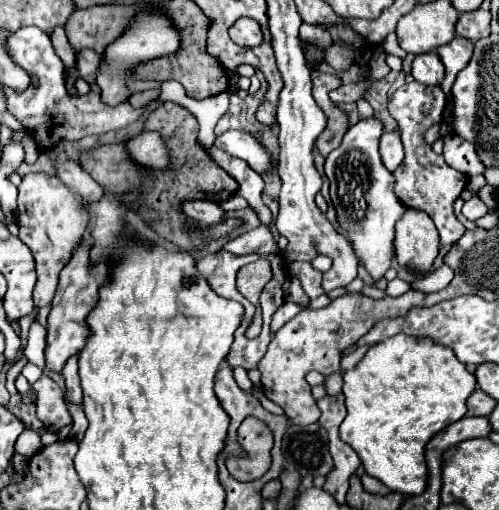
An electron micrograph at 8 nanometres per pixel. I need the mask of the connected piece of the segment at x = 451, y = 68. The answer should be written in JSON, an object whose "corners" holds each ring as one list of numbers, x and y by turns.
{"corners":[[456,36,452,42,448,42,448,44,444,44,444,46,438,48,438,56,440,56,442,64,446,66,446,76,444,76,444,80,440,82,440,88,442,88,442,92,446,95,447,102,451,95,450,88,452,88,452,84,454,84,454,78,456,78,456,74,458,74,462,68,466,68,466,64,470,62,473,49,474,44,472,44,470,40,458,38,458,36]]}

